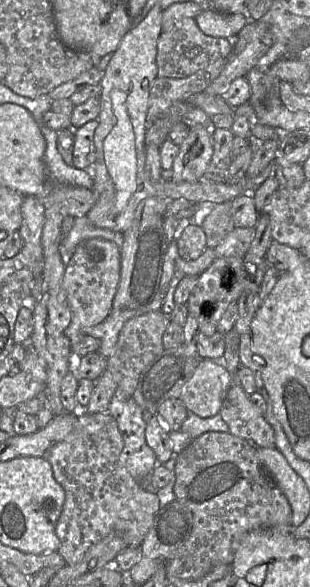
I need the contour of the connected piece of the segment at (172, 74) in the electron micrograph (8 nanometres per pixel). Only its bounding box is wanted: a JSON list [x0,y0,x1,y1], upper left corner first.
[157,18,233,78]

